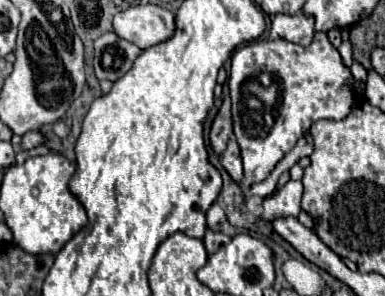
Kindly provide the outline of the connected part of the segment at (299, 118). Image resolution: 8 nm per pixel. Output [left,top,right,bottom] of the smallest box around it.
[228,32,356,190]

